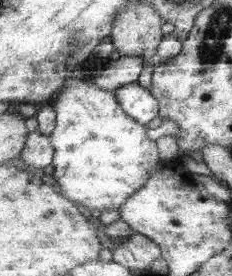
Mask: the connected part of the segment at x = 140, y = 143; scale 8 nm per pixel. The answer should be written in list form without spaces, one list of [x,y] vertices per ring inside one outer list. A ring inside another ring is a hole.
[[[80,63],[52,100],[56,109],[56,128],[50,136],[55,148],[52,177],[57,181],[61,195],[73,204],[81,204],[89,211],[95,209],[100,213],[108,209],[119,211],[137,191],[146,187],[152,171],[163,159],[158,143],[148,134],[147,127],[122,108],[116,92],[103,91],[90,81],[90,77],[90,72]]]

